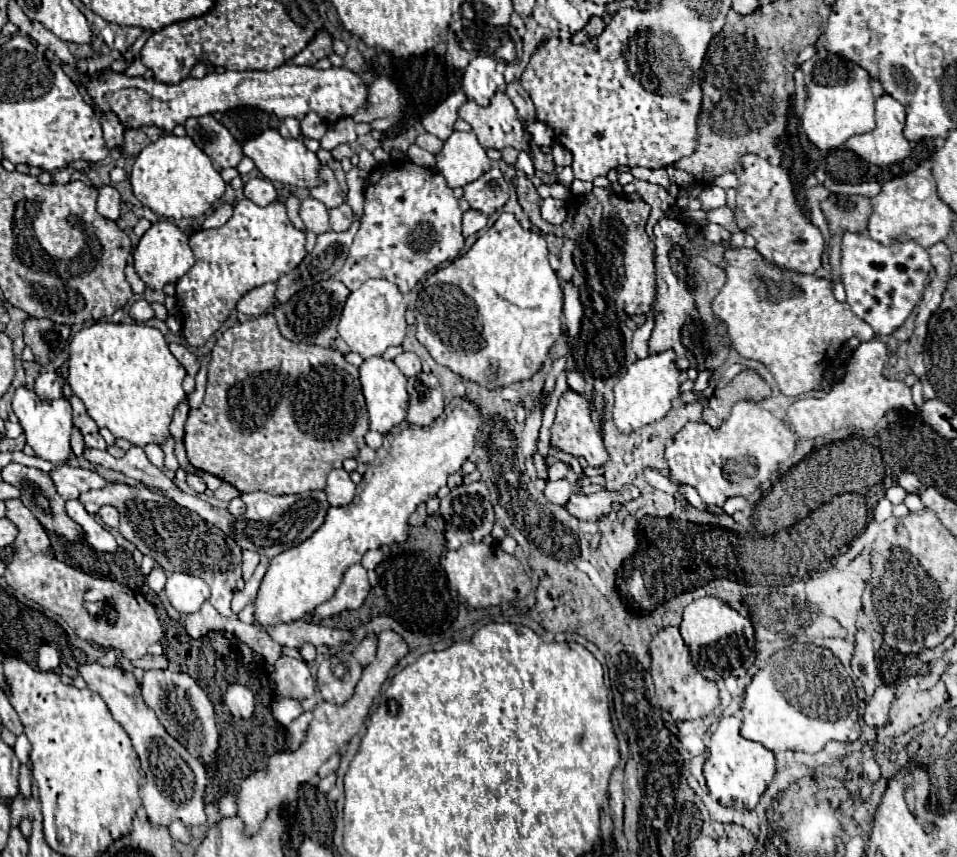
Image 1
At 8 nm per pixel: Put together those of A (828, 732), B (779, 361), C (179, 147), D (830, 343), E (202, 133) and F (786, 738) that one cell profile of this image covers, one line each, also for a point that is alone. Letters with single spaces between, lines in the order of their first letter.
A F
B D
C
E

